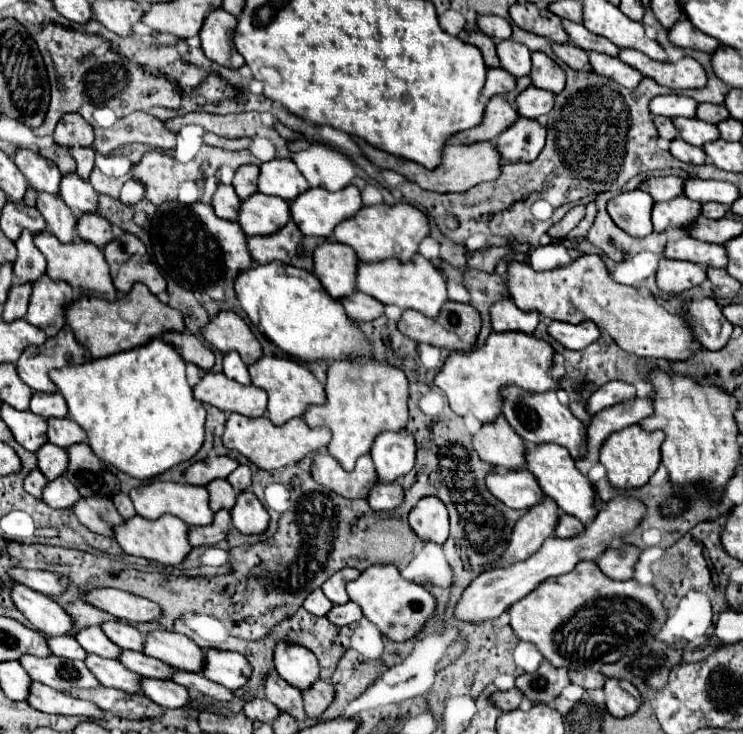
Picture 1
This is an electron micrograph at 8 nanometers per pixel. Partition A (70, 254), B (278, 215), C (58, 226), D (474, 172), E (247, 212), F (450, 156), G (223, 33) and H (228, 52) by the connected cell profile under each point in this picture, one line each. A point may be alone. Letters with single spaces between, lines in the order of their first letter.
A
B E
C
D F
G H

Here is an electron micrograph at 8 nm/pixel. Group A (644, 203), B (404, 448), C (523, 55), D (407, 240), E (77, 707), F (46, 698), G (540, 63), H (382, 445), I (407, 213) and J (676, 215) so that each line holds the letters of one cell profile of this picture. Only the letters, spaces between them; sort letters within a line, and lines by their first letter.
A
B H
C
D I
E F
G
J

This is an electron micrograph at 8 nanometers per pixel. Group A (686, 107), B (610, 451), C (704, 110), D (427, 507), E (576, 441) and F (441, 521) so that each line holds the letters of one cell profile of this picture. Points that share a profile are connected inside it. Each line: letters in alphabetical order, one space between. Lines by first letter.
A
B
C
D F
E

